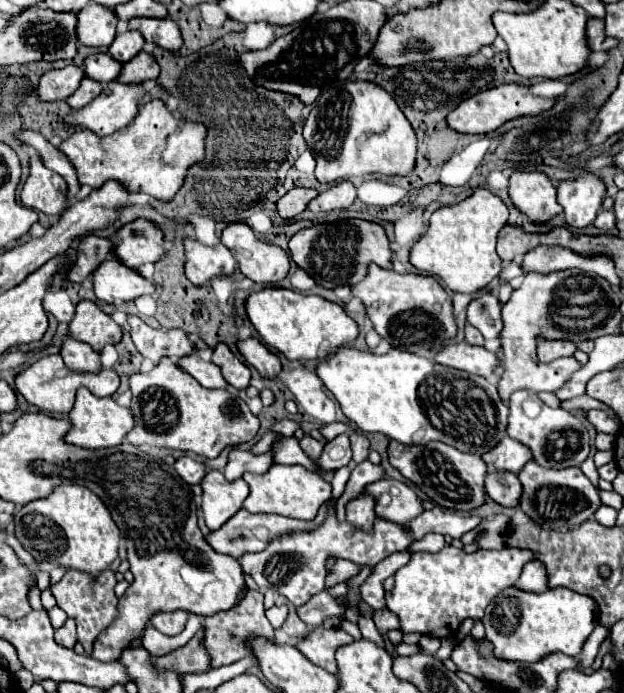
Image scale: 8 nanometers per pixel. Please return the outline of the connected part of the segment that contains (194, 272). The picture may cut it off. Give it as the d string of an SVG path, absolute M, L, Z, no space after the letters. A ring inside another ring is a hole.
M184 239L184 257L186 277L198 287L208 283L212 277L232 275L236 267L234 255L222 243L208 247L194 239Z

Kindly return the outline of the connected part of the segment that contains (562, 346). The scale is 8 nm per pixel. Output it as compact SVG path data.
M538 341L540 363L552 363L562 357L572 357L576 345L572 341Z

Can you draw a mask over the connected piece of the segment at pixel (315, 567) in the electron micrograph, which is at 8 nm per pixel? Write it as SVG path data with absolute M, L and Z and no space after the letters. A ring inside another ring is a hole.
M350 467L338 469L334 473L328 515L326 515L326 519L322 521L320 527L316 527L312 531L284 533L280 537L274 537L264 551L244 553L238 559L238 563L242 567L242 573L250 575L258 583L258 587L278 591L280 595L284 595L294 605L304 605L312 595L324 591L326 561L330 557L350 559L350 561L354 561L362 567L364 565L374 567L376 563L380 563L388 555L408 549L412 541L422 539L426 533L440 533L440 535L450 535L452 539L460 539L464 533L476 529L484 521L484 517L478 517L478 515L460 515L460 513L448 511L444 507L434 507L434 509L424 511L422 515L418 515L408 525L398 525L398 523L390 523L386 519L376 517L376 521L372 525L372 533L366 533L360 527L350 525L348 521L338 521L336 519L336 501L344 493L348 477L350 477Z

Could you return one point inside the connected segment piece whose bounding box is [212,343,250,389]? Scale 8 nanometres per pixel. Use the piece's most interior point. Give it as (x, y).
(236, 374)

